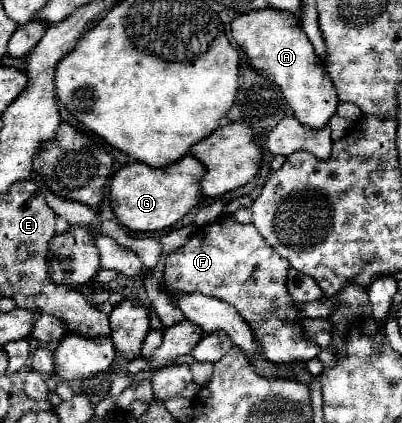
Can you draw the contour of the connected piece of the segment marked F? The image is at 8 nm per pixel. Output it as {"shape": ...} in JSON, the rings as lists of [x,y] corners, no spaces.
{"shape":[[[225,215],[215,223],[201,227],[199,235],[193,235],[187,245],[167,255],[163,279],[169,289],[203,293],[231,303],[263,343],[263,355],[267,361],[309,361],[317,357],[321,349],[301,337],[301,327],[297,325],[301,315],[297,313],[297,303],[291,299],[285,287],[287,271],[287,259],[275,255],[273,247],[267,247],[267,241],[259,235],[259,231],[255,231],[253,223],[243,225],[231,215]]]}

